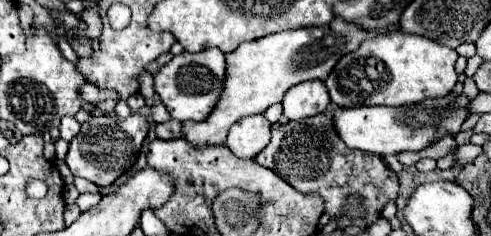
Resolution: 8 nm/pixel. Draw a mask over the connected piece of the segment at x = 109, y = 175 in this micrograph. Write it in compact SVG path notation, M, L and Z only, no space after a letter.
M138 112L128 118L120 118L116 114L92 118L84 122L78 136L72 138L70 150L66 154L66 164L74 176L86 178L100 188L110 186L136 164L142 142L148 136L148 130L150 130L150 124L146 116Z

